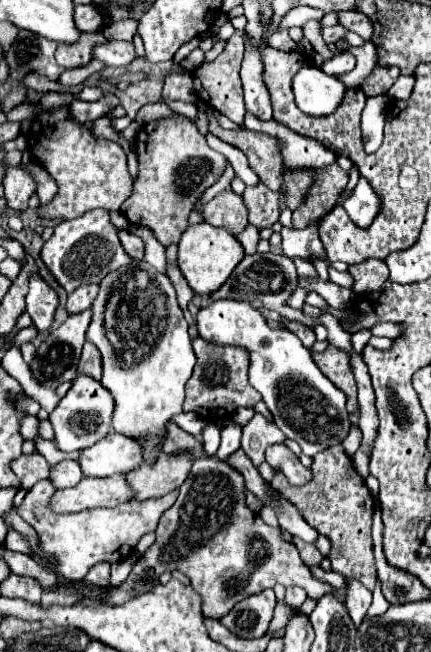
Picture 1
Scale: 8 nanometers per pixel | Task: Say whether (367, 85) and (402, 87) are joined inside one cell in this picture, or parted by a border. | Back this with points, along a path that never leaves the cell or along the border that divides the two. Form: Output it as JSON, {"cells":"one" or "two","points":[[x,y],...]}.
{"cells":"two","points":[[387,95],[387,93],[390,91],[390,88],[394,85],[394,82],[401,75]]}

